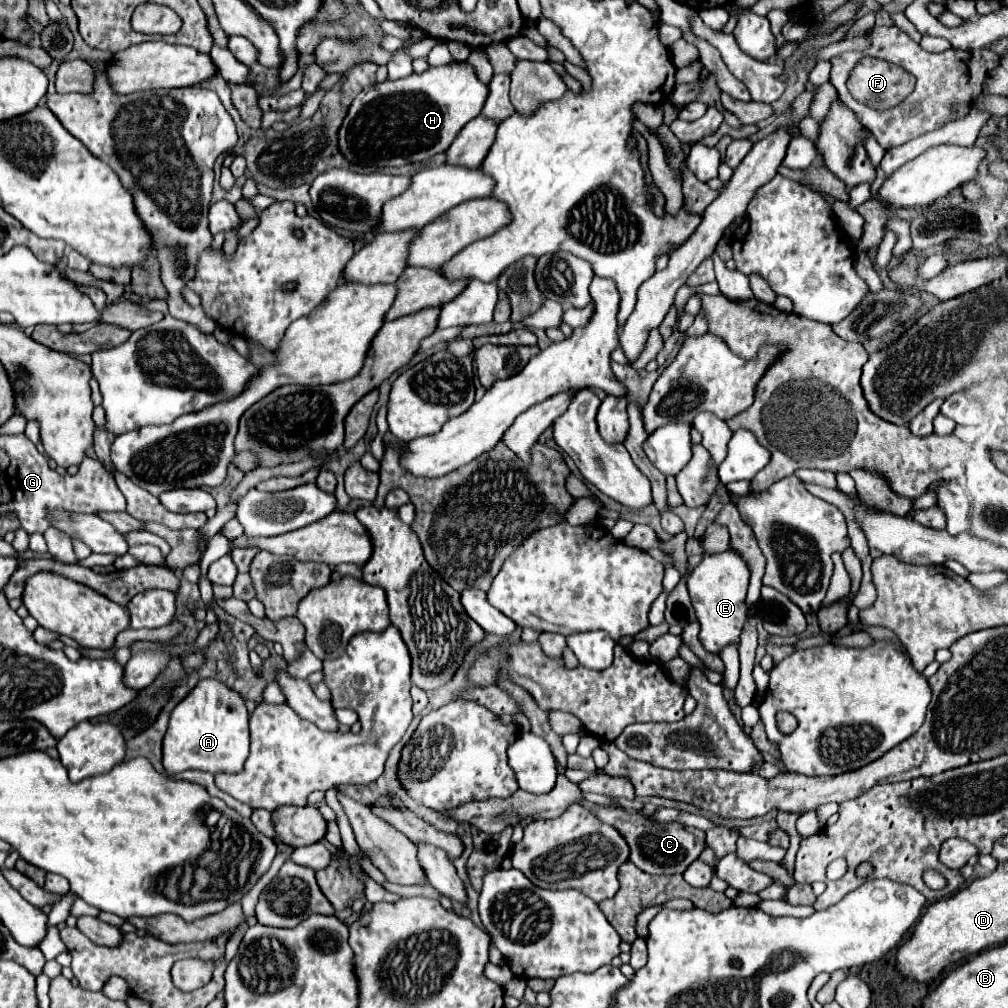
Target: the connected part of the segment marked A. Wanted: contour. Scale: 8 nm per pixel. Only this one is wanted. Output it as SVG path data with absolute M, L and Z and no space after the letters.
M206 678L200 680L198 686L174 708L168 732L164 736L164 768L166 772L178 774L184 770L202 770L210 774L234 774L242 770L242 764L248 756L248 744L250 744L250 728L248 728L248 710L240 694L232 692L226 684Z

